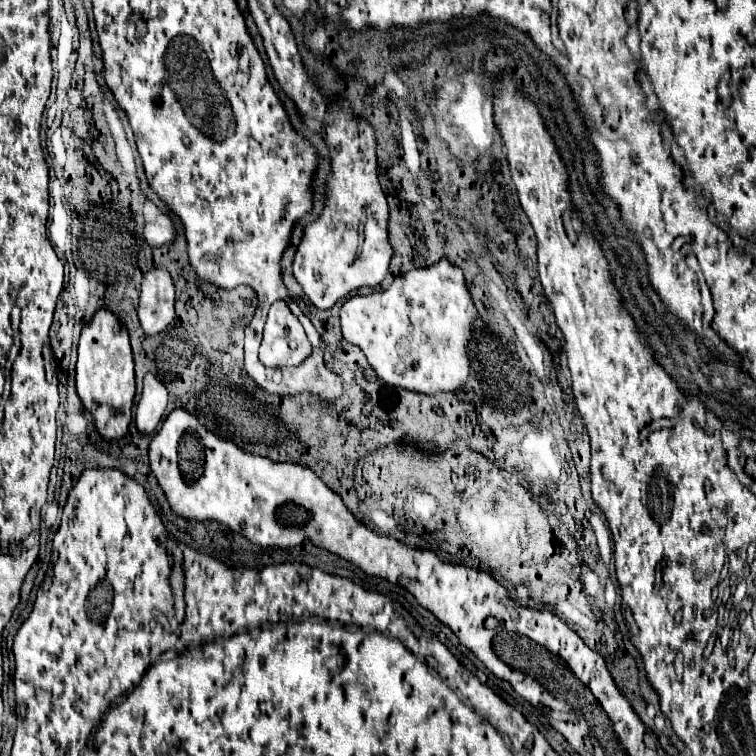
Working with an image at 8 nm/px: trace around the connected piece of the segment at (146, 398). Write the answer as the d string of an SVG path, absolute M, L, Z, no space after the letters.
M146 374L144 392L136 406L136 418L134 418L134 422L142 434L152 434L156 430L158 422L164 416L166 404L168 404L166 386L154 374Z

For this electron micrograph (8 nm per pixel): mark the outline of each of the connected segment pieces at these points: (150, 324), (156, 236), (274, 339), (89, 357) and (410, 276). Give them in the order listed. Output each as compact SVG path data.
M164 268L144 274L138 318L144 334L160 334L174 320L174 282Z
M160 214L154 222L148 222L144 226L144 240L150 248L158 248L162 244L168 244L174 234L176 234L176 230L172 226L172 220L164 214Z
M278 300L268 312L264 340L260 346L260 362L268 368L296 368L312 354L312 346L299 332L299 320Z
M100 310L90 324L84 326L78 344L76 390L82 406L94 418L96 432L108 442L120 442L128 436L132 422L132 406L136 394L134 362L126 328L108 310Z
M440 258L440 262L432 266L410 270L398 276L388 290L348 298L340 308L340 322L342 340L360 346L372 368L386 384L422 394L460 392L466 388L470 378L468 346L476 340L476 324L480 322L480 312L474 306L464 272L448 258Z

